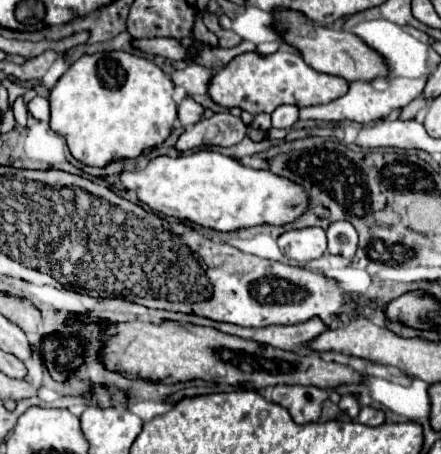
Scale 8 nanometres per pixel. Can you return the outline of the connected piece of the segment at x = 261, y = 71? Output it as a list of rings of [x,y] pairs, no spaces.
[[[246,52],[232,58],[220,72],[208,82],[208,96],[224,108],[242,108],[250,114],[274,112],[282,104],[294,104],[298,108],[328,104],[348,92],[348,82],[340,76],[330,76],[310,68],[300,56],[288,52],[276,52],[272,56],[260,56],[258,52]]]

